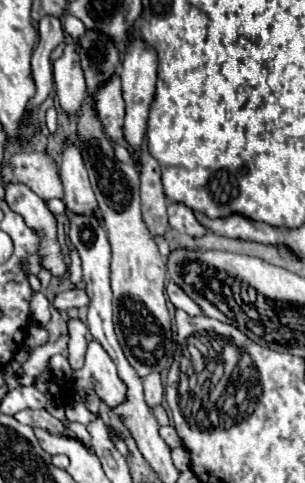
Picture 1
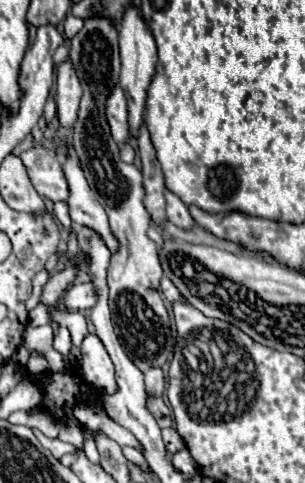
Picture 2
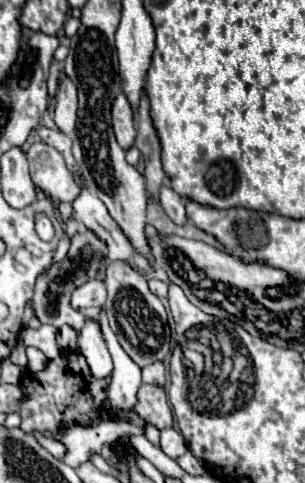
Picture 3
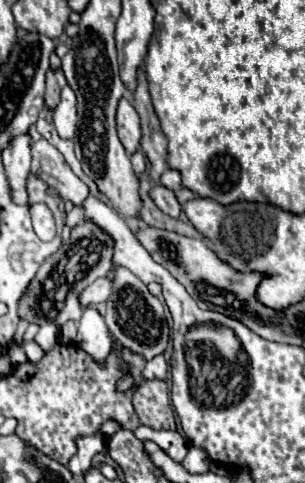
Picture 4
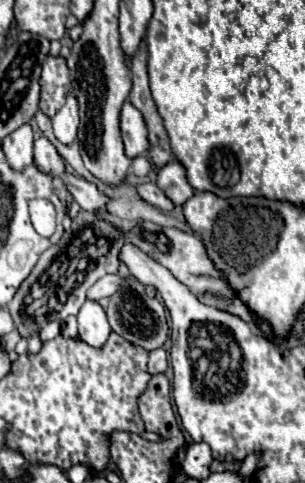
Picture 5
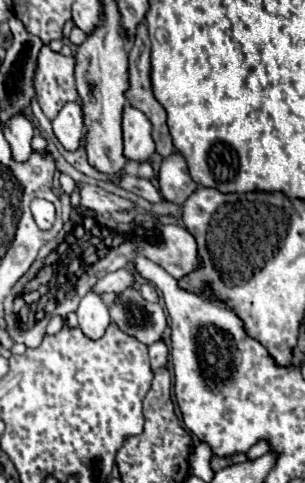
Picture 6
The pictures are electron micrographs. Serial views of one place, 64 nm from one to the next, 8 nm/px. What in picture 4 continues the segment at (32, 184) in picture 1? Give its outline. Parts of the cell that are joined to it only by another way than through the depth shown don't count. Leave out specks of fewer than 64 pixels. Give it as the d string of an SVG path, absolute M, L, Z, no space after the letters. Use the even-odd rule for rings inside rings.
M44 138L32 144L32 174L56 190L62 200L70 200L76 206L90 194L88 186L64 162L64 156Z

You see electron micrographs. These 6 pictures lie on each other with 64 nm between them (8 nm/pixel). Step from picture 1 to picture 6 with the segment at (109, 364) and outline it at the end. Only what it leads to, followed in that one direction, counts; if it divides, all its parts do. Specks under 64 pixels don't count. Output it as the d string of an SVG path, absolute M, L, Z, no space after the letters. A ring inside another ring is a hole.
M88 292L82 298L76 314L78 314L78 326L86 338L100 340L104 336L104 332L110 324L110 316L108 316L108 308L100 300L100 296L96 296L94 292Z

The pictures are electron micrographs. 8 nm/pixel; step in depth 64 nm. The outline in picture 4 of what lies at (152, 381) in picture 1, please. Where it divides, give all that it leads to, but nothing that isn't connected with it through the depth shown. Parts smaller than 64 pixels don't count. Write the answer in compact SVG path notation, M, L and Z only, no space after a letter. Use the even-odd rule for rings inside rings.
M156 356L144 366L142 376L144 376L144 380L164 380L166 372L168 372L168 366L166 366L164 356Z

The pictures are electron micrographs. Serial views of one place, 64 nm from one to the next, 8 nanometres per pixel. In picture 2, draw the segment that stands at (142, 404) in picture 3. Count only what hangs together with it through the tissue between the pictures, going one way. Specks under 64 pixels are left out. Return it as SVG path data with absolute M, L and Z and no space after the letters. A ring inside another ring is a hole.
M148 398L148 410L152 412L152 416L158 420L158 424L160 424L162 428L166 428L166 426L172 424L172 422L170 422L170 410L166 408L166 404L164 404L162 398L156 398L156 400Z

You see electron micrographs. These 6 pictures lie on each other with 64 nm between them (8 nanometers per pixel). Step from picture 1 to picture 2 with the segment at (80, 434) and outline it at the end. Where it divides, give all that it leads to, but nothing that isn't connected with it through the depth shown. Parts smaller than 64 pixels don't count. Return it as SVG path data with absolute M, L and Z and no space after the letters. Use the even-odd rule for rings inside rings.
M84 430L84 436L86 436L86 440L84 440L84 452L86 452L86 456L88 456L92 462L98 464L98 450L96 450L92 432L90 432L90 430Z

